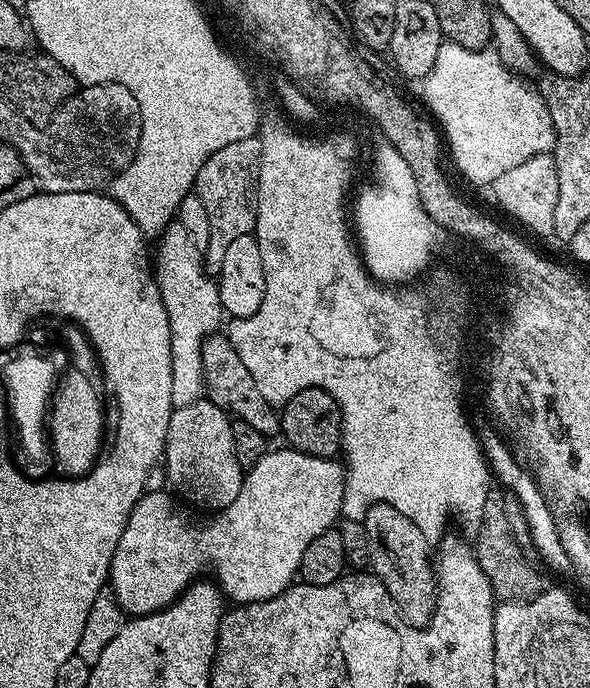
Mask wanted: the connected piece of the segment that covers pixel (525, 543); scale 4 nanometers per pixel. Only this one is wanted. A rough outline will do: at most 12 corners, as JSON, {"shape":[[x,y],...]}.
{"shape":[[489,487],[476,561],[497,601],[533,600],[546,568],[522,503]]}

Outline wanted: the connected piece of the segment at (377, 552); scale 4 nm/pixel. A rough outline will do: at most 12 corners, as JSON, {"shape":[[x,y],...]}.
{"shape":[[375,504],[362,523],[370,572],[407,624],[436,612],[430,537]]}

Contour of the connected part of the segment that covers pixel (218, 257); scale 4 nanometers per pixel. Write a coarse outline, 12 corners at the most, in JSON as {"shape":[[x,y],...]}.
{"shape":[[259,135],[214,150],[194,195],[210,218],[205,272],[256,231]]}

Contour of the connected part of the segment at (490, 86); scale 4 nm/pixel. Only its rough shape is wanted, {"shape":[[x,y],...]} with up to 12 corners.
{"shape":[[445,42],[422,81],[461,174],[553,151],[547,99]]}

